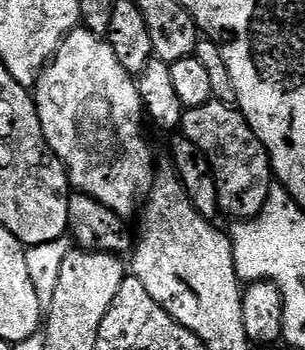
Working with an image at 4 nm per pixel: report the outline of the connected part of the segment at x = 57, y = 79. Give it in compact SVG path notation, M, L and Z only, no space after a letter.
M81 27L73 29L59 43L49 65L38 76L38 84L33 86L32 96L46 145L61 161L71 186L77 192L96 199L119 217L129 218L134 204L135 209L139 204L140 194L151 184L155 172L154 153L142 134L144 114L135 78L126 73L124 67L120 67L116 55L112 55L112 47L92 31Z

